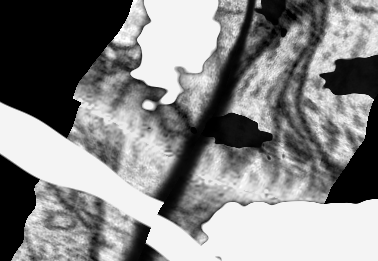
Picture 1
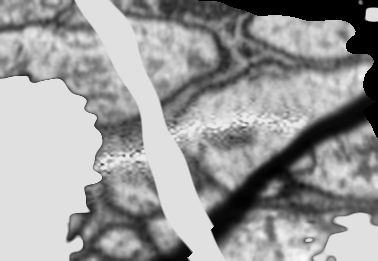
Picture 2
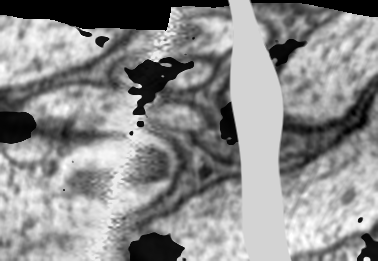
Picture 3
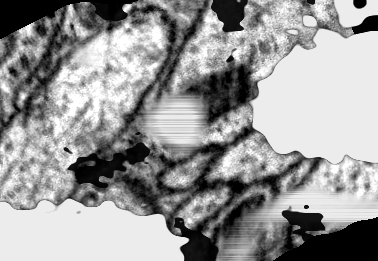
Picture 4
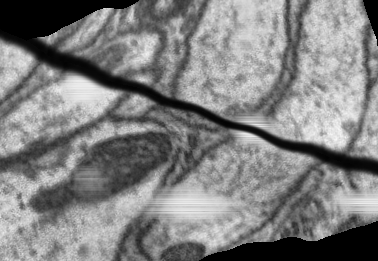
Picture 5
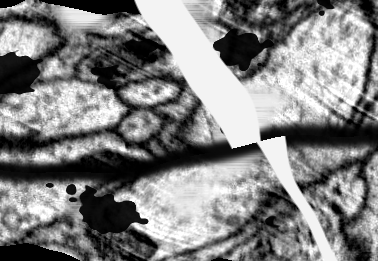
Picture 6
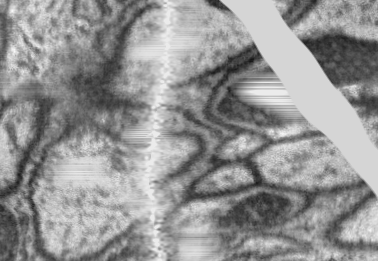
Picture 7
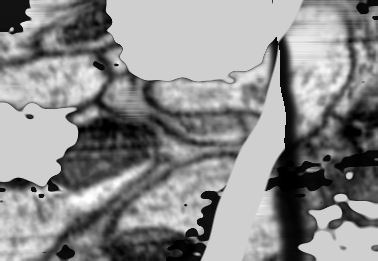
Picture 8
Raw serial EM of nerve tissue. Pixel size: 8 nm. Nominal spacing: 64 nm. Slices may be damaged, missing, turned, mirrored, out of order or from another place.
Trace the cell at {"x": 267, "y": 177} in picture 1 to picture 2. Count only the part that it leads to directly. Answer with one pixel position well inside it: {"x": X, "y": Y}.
{"x": 117, "y": 243}

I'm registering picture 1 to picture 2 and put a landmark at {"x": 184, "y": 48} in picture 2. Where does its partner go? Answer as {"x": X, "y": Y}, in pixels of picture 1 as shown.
{"x": 131, "y": 107}

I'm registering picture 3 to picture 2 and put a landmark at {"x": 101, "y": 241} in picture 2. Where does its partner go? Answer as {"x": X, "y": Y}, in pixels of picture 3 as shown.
{"x": 219, "y": 68}

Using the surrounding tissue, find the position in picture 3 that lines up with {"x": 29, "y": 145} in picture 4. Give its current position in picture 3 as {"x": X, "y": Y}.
{"x": 318, "y": 217}

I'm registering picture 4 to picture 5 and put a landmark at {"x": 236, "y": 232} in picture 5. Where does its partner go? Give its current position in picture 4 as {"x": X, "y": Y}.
{"x": 95, "y": 42}

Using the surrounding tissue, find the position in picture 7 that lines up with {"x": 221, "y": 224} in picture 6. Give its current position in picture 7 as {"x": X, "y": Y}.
{"x": 146, "y": 22}

